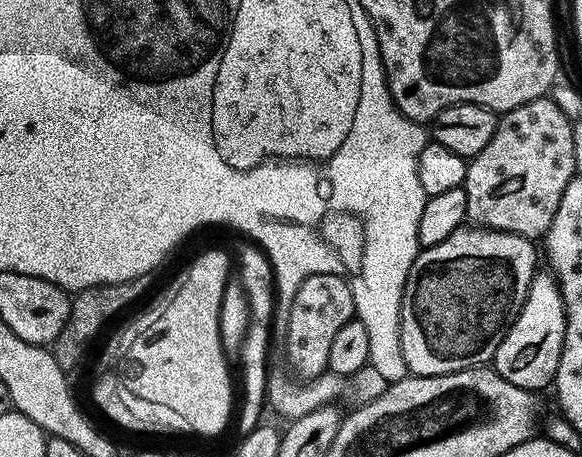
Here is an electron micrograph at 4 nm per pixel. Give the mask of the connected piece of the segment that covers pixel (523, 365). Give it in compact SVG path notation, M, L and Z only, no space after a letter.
M542 271L530 283L524 306L513 324L506 329L506 336L500 342L492 361L494 371L512 382L512 386L520 386L533 393L537 393L538 388L549 389L553 385L566 329L566 311L558 284L549 271Z

